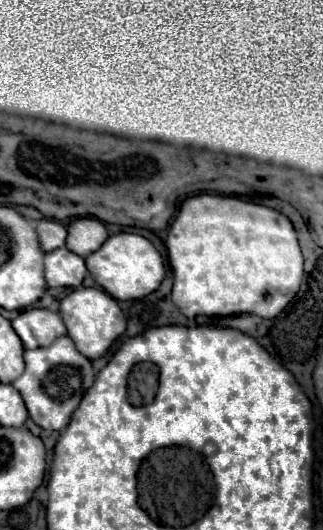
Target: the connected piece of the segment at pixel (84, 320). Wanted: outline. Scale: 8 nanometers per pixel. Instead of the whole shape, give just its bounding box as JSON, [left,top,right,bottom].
[60,288,126,360]

